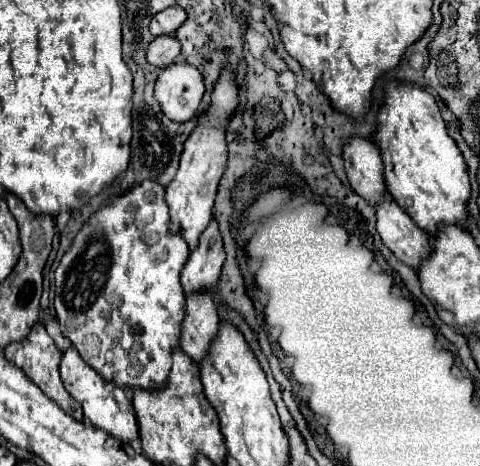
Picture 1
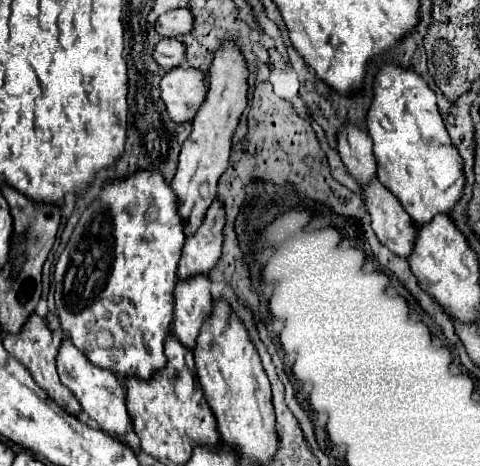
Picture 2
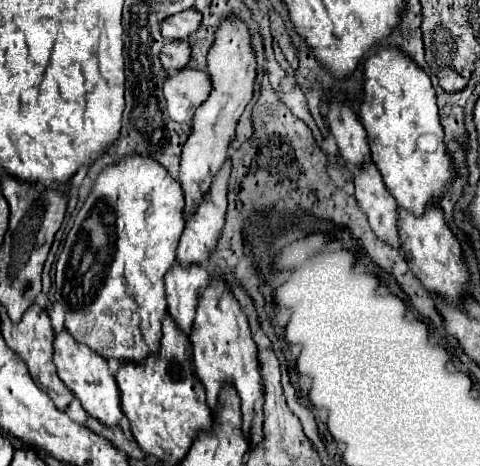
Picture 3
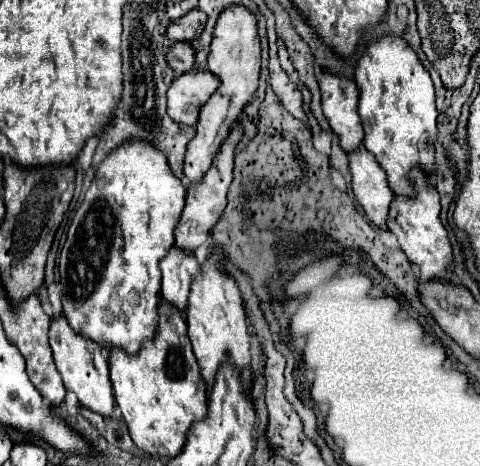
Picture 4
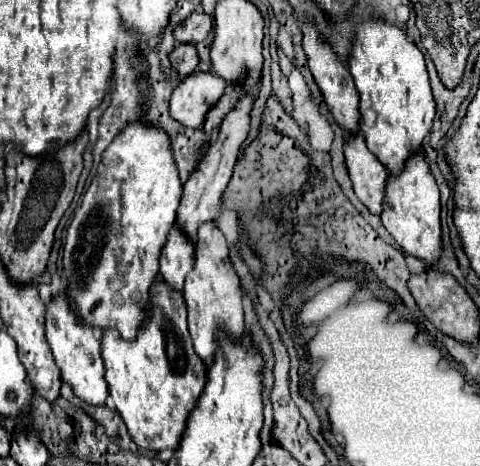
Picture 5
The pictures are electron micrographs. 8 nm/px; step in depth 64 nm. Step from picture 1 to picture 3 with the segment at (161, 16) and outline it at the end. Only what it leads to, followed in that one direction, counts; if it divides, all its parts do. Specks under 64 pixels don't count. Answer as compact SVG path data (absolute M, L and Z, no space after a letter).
M190 8L180 14L172 14L172 16L164 18L164 22L160 24L160 32L162 32L164 40L180 40L180 38L188 38L192 32L196 32L198 26L200 26L200 14L194 12L194 8Z

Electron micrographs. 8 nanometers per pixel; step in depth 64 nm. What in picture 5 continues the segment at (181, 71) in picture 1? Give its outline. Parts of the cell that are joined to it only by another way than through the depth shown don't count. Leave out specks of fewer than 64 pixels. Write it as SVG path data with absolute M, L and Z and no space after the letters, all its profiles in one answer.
M192 72L172 92L170 116L188 128L202 128L212 102L220 98L226 84L212 72Z

